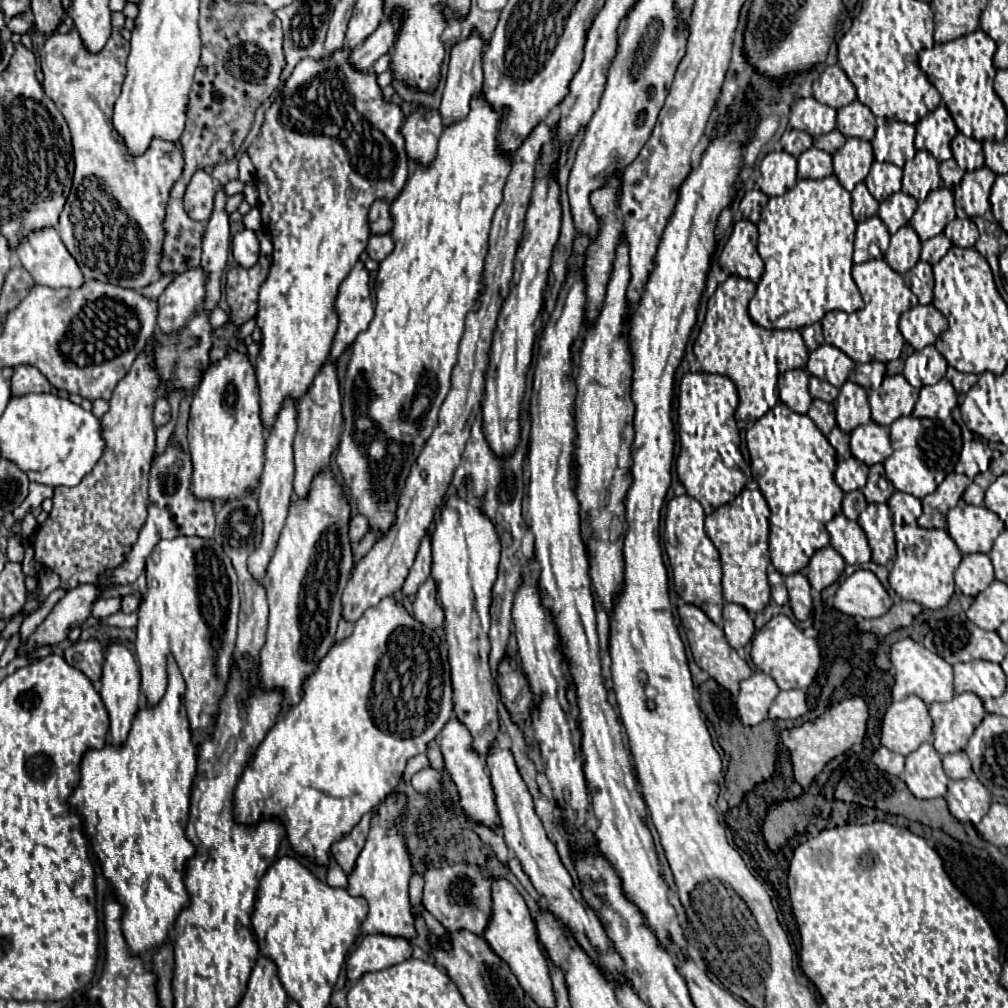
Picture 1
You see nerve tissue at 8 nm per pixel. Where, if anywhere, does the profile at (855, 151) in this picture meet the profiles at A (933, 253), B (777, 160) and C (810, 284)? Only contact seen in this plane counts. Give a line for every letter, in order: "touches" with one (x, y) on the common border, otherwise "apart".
A: apart
B: apart
C: touches (841, 183)

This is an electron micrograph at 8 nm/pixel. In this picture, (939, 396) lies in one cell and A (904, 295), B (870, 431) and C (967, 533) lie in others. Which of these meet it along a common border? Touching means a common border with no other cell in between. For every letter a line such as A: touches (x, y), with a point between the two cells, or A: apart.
A: apart
B: apart
C: apart

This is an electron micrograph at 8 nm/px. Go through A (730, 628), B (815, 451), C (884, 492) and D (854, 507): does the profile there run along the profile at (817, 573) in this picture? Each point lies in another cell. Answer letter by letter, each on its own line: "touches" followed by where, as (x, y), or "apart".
A: apart
B: touches (813, 554)
C: apart
D: apart

